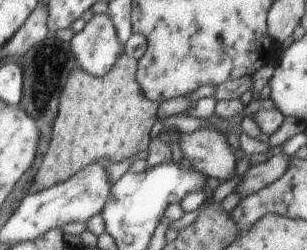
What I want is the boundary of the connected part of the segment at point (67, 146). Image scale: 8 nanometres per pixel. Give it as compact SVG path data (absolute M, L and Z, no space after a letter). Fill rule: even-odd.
M123 52L117 56L113 67L103 77L93 77L85 73L76 65L67 79L67 87L61 93L61 101L53 125L53 137L48 151L41 161L41 166L29 188L31 194L46 190L54 185L66 182L78 171L85 169L93 162L106 165L103 159L110 159L112 163L125 165L137 157L146 154L151 136L157 128L159 102L150 100L136 80L138 61Z

